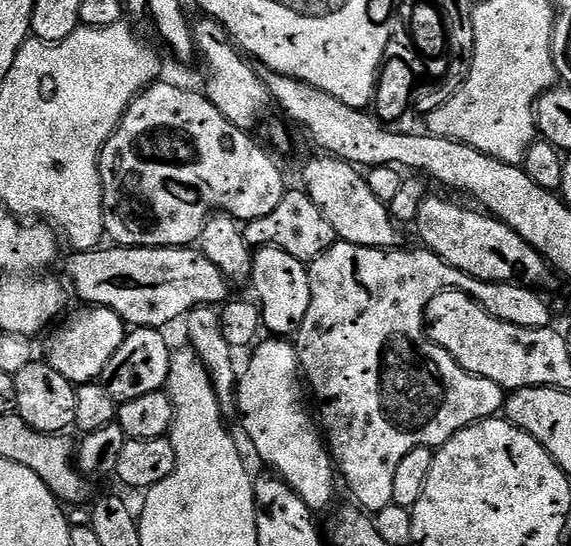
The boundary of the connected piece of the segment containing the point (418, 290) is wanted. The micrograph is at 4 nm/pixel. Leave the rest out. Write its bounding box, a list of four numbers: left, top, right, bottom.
[293,241,552,512]

